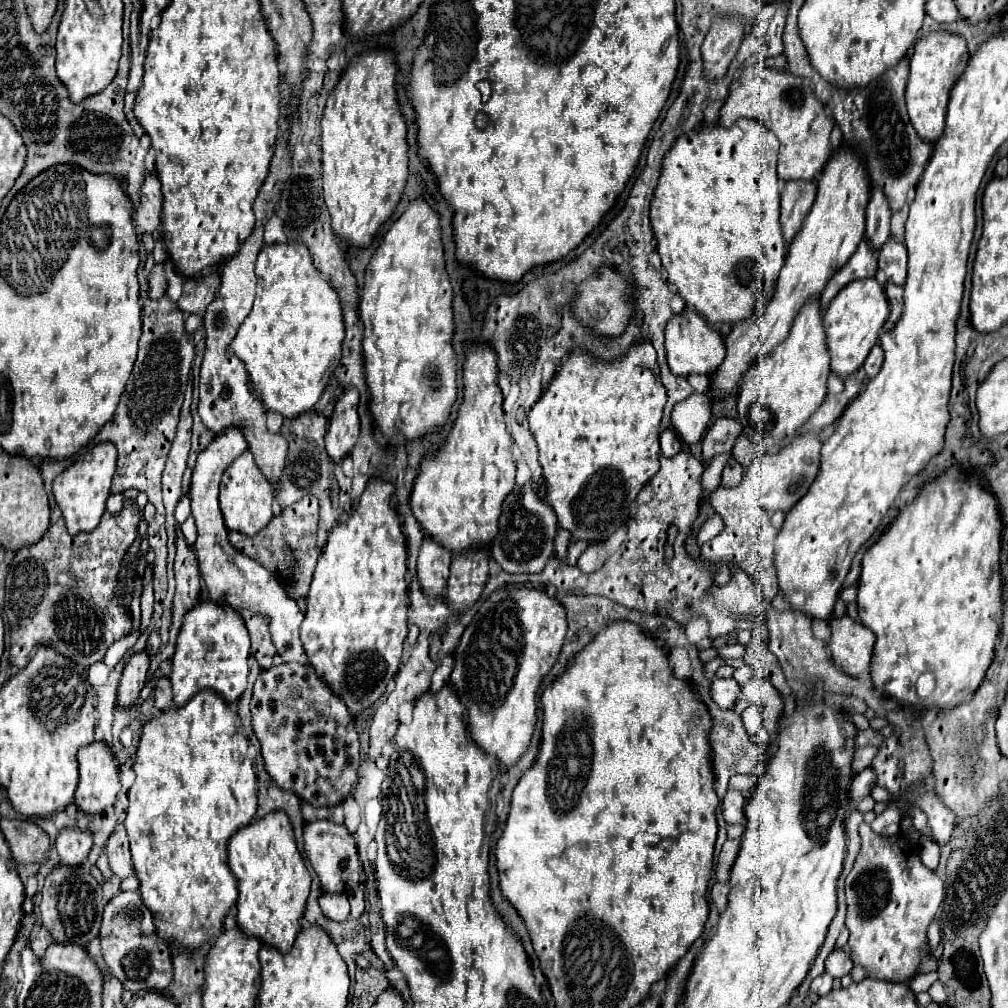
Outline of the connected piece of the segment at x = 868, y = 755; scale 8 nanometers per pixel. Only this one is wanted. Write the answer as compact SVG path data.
M865 746L865 748L857 748L855 750L855 756L853 756L853 762L851 762L851 768L853 772L861 772L865 768L871 766L873 758L877 754L877 748L875 746Z

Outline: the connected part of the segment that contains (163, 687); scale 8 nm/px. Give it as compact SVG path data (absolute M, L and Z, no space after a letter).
M167 676L159 678L157 684L155 684L155 690L153 690L153 696L155 696L155 708L157 710L167 710L173 706L173 698L171 698L171 682Z

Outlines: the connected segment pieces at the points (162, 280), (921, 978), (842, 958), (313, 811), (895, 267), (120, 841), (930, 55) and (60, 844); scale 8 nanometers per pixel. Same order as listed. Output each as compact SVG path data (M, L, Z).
M155 264L155 268L149 274L149 298L153 298L153 300L163 298L165 290L167 290L165 268L163 268L163 264Z
M928 972L917 974L911 982L909 982L909 988L917 994L917 992L925 992L933 982L938 980L938 974L936 972Z
M833 950L825 962L825 972L833 978L843 978L845 974L849 974L853 968L849 954L845 950Z
M303 802L303 818L305 820L327 820L329 816L321 808L315 808L309 802Z
M889 238L885 246L879 250L879 270L885 272L887 282L895 286L905 284L905 274L907 274L907 250L903 242L897 242Z
M123 826L115 828L115 832L109 836L107 846L105 846L105 854L109 858L109 866L113 870L113 874L121 880L125 880L127 876L133 874L133 864L131 864L131 852L129 852L129 840L127 840L127 832Z
M931 32L915 44L905 98L907 98L907 112L911 124L921 140L935 144L935 140L943 134L949 90L953 82L959 78L961 70L967 66L967 60L969 60L969 52L965 40L951 32Z
M65 828L55 840L55 850L63 866L81 866L85 864L89 850L93 846L91 834L81 832L79 828Z

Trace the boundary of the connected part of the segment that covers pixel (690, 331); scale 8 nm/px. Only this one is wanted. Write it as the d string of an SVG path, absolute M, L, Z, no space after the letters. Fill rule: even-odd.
M685 308L681 316L677 314L671 318L665 330L665 350L667 350L667 364L677 376L713 374L725 358L725 342L721 334L715 328L711 328L707 320L691 308Z

